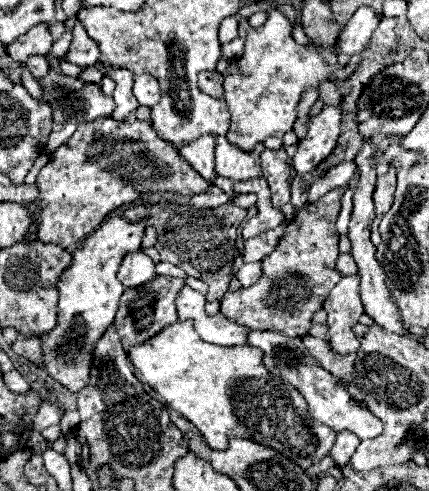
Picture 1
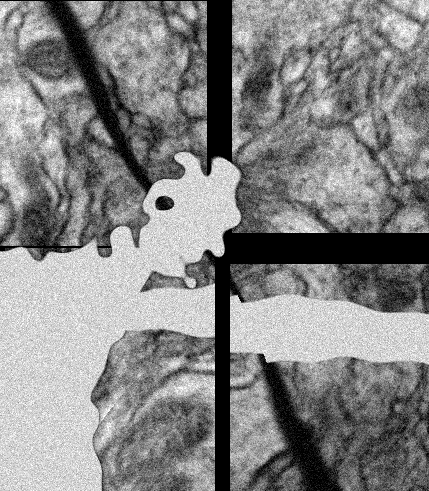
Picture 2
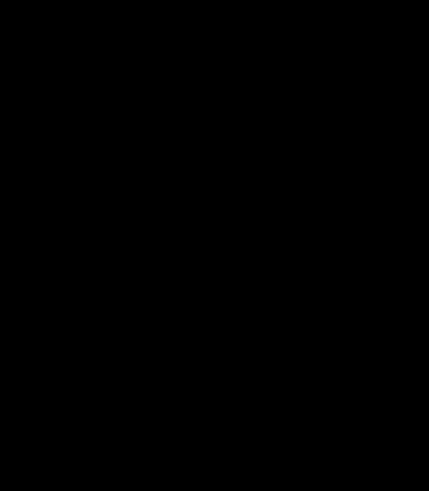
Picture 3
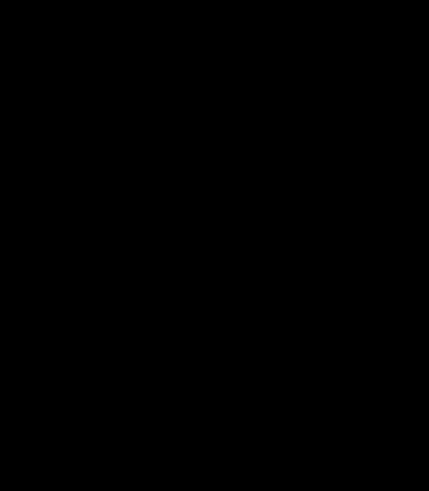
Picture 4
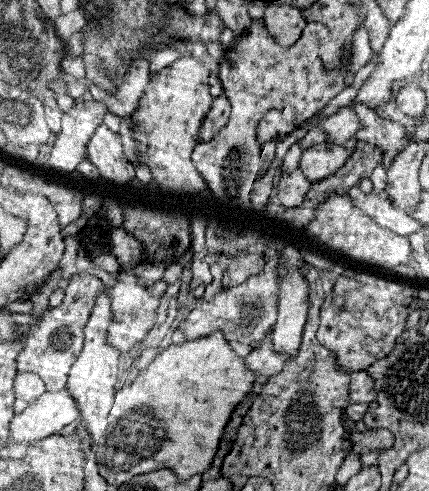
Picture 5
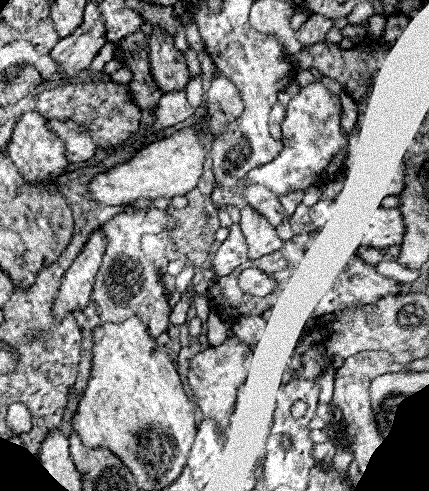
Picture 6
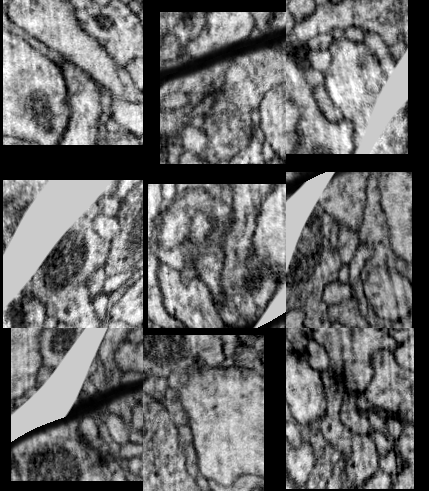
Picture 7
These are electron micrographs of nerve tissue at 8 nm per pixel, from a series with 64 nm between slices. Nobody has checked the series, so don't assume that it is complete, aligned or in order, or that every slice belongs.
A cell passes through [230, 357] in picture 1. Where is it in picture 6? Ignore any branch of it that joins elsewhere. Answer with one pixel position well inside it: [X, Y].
[134, 392]

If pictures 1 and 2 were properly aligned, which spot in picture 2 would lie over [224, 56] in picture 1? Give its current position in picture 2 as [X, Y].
[189, 35]

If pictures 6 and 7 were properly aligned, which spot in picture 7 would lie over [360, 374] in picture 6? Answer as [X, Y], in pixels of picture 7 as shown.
[280, 111]

